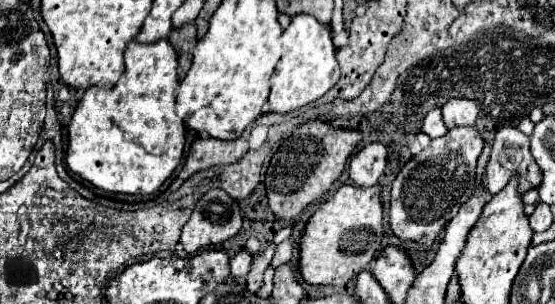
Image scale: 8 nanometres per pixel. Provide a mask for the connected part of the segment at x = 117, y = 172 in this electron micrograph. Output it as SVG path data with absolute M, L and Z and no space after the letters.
M132 40L124 60L126 70L112 90L90 86L78 102L68 124L66 164L96 188L152 194L172 176L186 144L184 112L176 108L178 54L168 40L152 44Z

